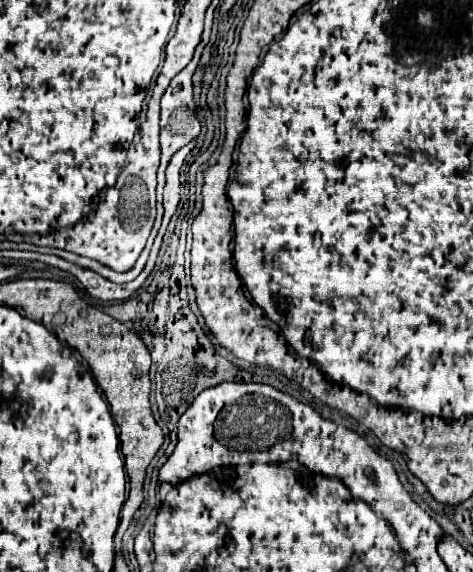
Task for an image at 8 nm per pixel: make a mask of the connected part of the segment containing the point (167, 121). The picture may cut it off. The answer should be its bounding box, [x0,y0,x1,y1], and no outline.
[156,56,200,198]

